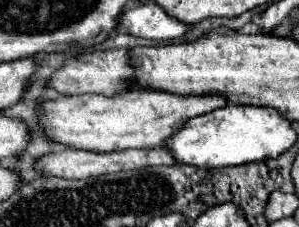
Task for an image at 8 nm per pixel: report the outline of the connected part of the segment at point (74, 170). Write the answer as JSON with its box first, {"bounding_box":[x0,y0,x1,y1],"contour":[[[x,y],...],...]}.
{"bounding_box":[39,147,175,179],"contour":[[[157,147],[157,149],[125,149],[125,151],[111,151],[111,153],[97,153],[97,151],[83,151],[83,149],[59,149],[53,151],[45,157],[39,159],[41,171],[57,177],[67,177],[67,179],[85,179],[85,177],[97,177],[105,173],[115,173],[115,171],[129,171],[129,169],[143,169],[147,165],[173,165],[175,159],[167,147]]]}

